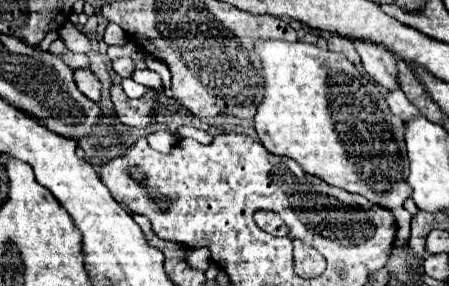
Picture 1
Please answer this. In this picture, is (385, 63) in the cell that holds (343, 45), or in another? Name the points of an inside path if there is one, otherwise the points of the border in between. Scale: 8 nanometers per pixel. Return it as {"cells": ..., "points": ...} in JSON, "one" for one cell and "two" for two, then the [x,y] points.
{"cells":"two","points":[[353,41],[353,44],[355,45],[355,48],[357,49],[357,52],[360,54],[361,57],[361,68]]}

